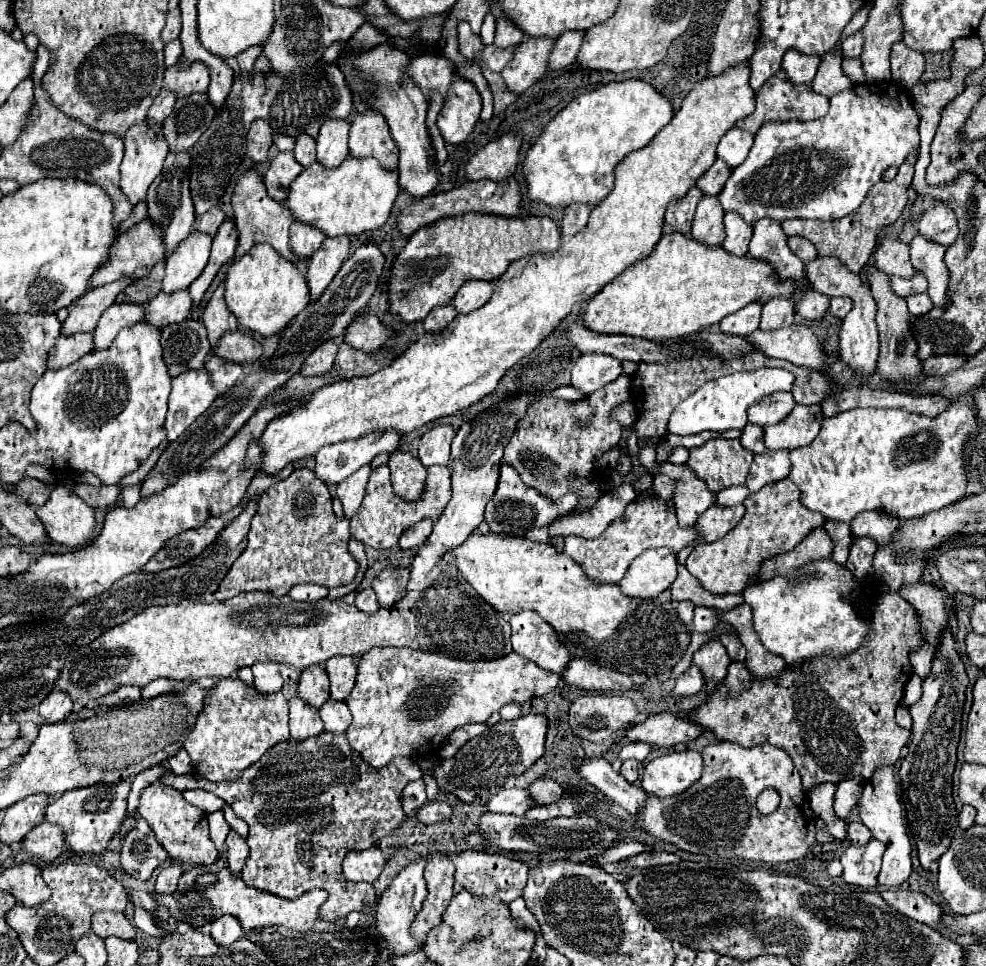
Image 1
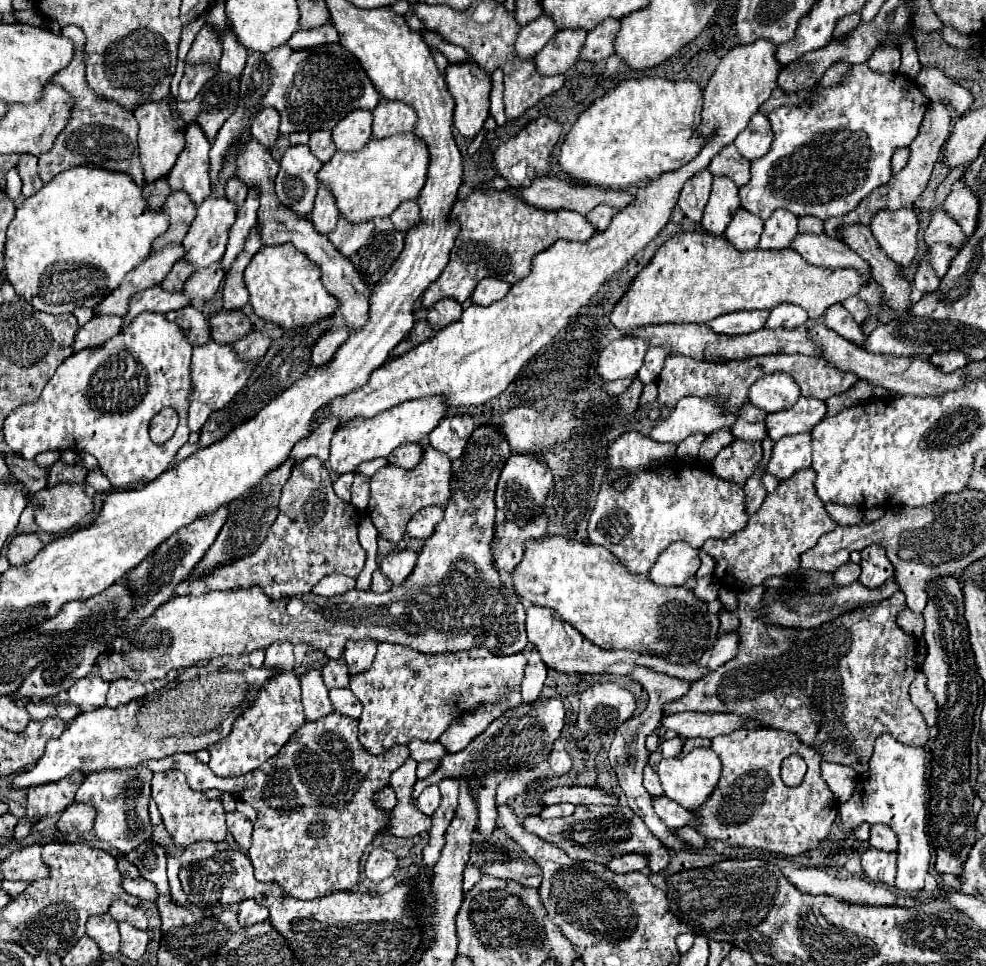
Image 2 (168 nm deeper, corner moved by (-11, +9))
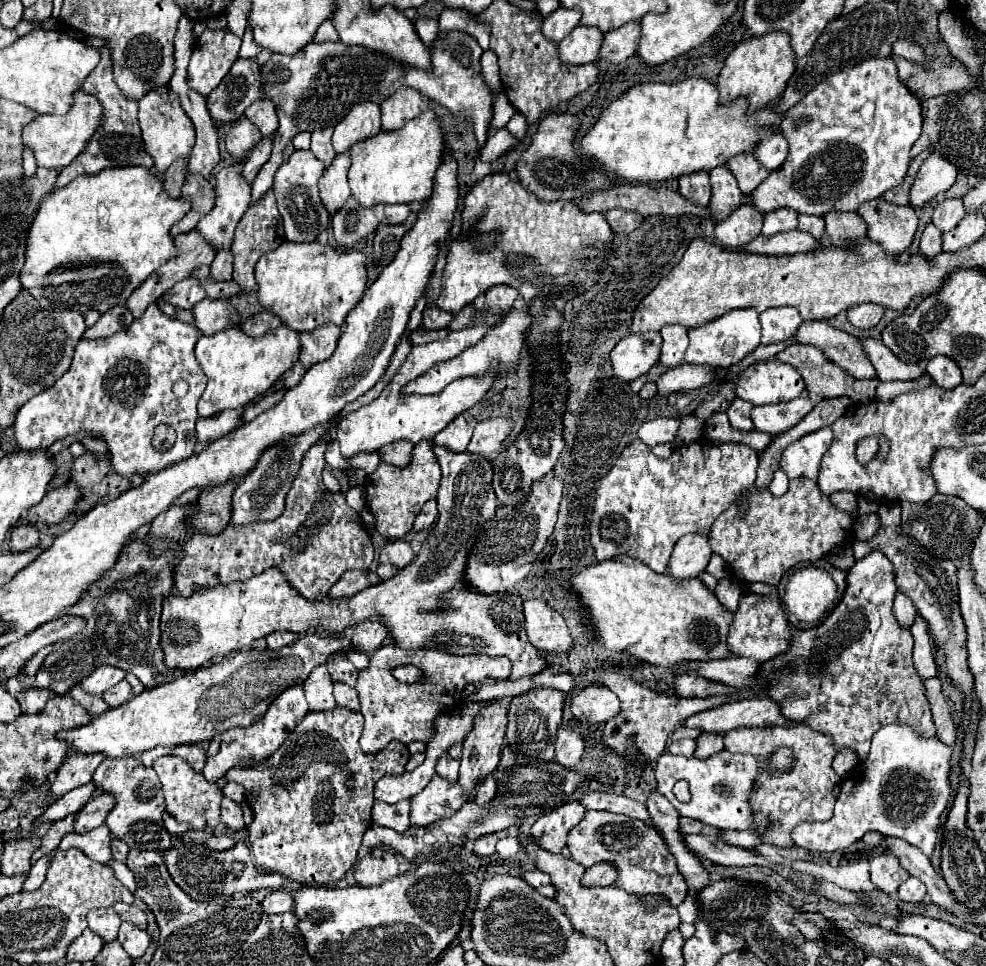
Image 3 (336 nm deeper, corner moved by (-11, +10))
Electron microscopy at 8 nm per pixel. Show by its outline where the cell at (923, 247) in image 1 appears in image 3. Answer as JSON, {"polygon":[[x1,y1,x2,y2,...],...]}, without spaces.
{"polygon":[[941,198,933,210,933,224,947,232,953,230,965,216,965,206,961,198]]}

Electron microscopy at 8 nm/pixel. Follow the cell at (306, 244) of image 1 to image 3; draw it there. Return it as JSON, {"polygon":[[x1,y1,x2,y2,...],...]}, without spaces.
{"polygon":[[349,152,337,154,333,164,319,178,321,200,323,200,325,208,329,210,329,214,335,214,347,202,347,198,351,196,349,182,347,182,347,170,351,166,349,160,351,160]]}

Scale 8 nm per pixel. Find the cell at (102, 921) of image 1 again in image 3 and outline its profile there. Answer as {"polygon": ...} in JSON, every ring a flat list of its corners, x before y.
{"polygon":[[117,902,115,906,115,912,121,916,121,920,127,920,127,922,133,922,135,926,139,928,147,928,147,918,145,918,145,912,141,908,137,908,135,904,123,904,123,902]]}

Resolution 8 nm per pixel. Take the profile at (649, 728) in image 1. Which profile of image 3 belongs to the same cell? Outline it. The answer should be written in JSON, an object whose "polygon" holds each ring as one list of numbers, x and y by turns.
{"polygon":[[753,696,745,700,731,700,723,706,697,712,685,720,689,728,703,728,705,732,729,732,739,726,793,726,783,718,779,704,767,696]]}

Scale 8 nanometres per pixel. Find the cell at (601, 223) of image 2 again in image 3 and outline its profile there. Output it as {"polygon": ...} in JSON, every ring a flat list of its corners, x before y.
{"polygon":[[611,210,605,214,605,218,611,224,613,232,617,232,617,234,629,234,629,232,637,230,641,226,641,222,645,220,641,214,627,212,627,210]]}

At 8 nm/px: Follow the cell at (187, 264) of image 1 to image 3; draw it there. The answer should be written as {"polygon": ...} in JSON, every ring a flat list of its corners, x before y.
{"polygon":[[235,162,235,164,225,166,217,172,215,194,217,194,215,206,205,218,201,218,201,222,197,224,197,232,203,234,211,242,211,246,215,246,217,250,221,250,221,248,227,250,233,242,235,226,237,226,237,222,241,220,241,216,245,214,245,210,249,208,249,202,251,202,251,184,247,184,247,180,243,178,243,162]]}

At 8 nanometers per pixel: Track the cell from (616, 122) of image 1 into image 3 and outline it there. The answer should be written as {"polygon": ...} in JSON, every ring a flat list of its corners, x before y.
{"polygon":[[693,76,679,84,649,82,633,86,615,100,581,140,583,154,601,160,607,172,629,182,663,182,689,172,711,172,727,164,737,154,753,154,761,142,761,130,781,130,783,114,773,106,749,112,747,98,729,104,719,102,719,90,713,82]]}

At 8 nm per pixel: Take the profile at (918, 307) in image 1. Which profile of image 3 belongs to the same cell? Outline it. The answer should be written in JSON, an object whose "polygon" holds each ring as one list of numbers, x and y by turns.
{"polygon":[[927,224,927,228,925,228,923,234,921,234,921,252,923,252,923,256,933,258,933,256,937,256,939,252,943,252,943,250,941,250,941,244,943,244,941,234,943,234,943,232,937,230,937,226]]}

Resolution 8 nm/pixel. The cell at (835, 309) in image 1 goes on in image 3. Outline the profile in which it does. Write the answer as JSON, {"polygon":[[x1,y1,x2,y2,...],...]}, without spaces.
{"polygon":[[857,304,847,312,847,320,853,326,861,328,861,330,871,330,871,328,875,328,879,324,879,320,881,320,881,316,885,312,881,308,883,306,879,306,879,304]]}

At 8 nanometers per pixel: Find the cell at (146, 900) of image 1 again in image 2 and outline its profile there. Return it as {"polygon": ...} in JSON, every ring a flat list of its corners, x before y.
{"polygon":[[121,857,119,859,119,863,117,863,117,867,119,867,119,871,121,871,121,875,123,877,127,877,127,879,139,879,141,875,139,875,139,871,125,859,125,857]]}

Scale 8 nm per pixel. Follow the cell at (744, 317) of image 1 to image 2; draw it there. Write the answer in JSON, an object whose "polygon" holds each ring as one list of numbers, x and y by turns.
{"polygon":[[735,311,729,315,721,315,711,319,707,325,717,333,739,335,759,331,769,317,769,311]]}

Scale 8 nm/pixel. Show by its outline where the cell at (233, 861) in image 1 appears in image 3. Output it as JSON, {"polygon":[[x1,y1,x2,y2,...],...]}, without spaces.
{"polygon":[[223,796,223,802,221,802,221,822,233,832,239,832,241,828,245,828,241,806,227,796]]}

